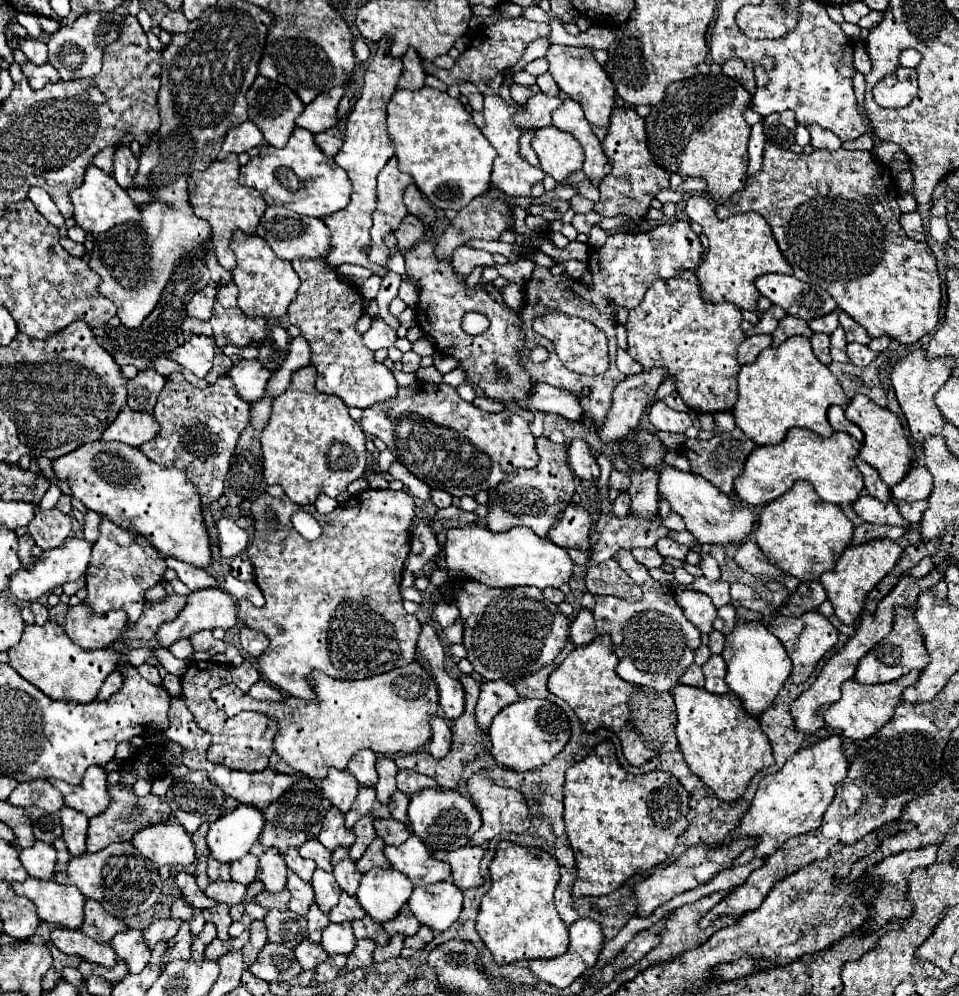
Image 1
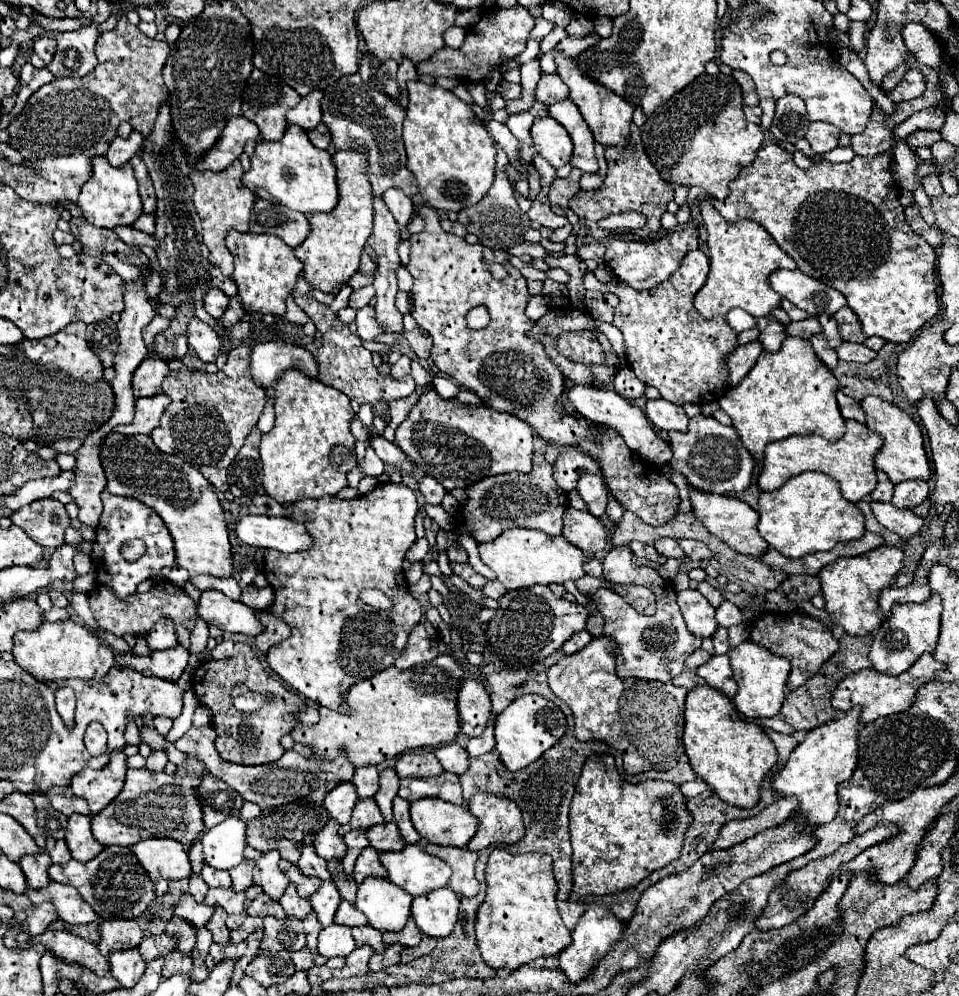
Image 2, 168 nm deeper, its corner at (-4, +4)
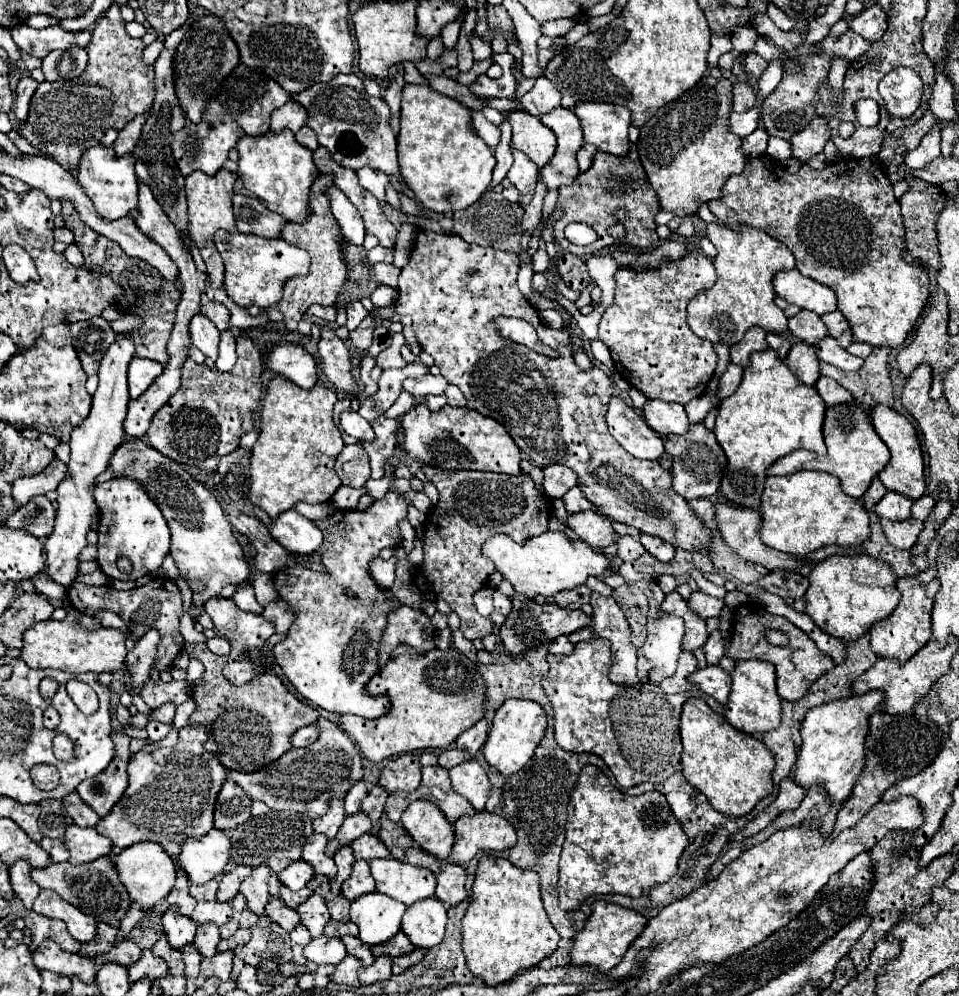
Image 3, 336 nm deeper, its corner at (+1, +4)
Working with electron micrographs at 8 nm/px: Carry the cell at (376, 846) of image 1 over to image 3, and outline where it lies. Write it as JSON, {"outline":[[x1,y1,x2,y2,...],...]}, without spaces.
{"outline":[[360,859,354,863,350,877,342,883,342,895,348,897,350,901,354,901,356,897,360,897,364,893,372,893,372,891,376,891,376,887,374,887,374,879,370,875,368,861]]}

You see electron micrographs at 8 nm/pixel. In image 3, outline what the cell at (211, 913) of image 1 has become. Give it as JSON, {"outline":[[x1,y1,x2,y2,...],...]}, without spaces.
{"outline":[[204,923,202,927,198,927,194,945,198,947,198,951,200,951,204,957,212,957,212,955,216,953,218,941,220,941,218,925,214,925,214,923]]}

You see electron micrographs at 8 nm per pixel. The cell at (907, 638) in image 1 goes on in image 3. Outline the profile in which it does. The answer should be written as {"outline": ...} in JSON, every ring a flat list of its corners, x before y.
{"outline":[[902,577,896,583,902,599,894,613,870,629,870,647,880,659,896,659,900,663,906,663,916,651,920,651,930,639,932,639,932,609,934,597,939,591,940,583,937,578,927,584,918,583,914,577]]}

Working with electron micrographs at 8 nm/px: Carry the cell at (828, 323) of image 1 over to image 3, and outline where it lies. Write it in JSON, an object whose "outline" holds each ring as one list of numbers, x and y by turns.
{"outline":[[768,333,766,341,768,341,768,347,770,347,770,349,778,351,780,359,786,359,786,355,788,355,790,347,794,345,794,339,792,339,792,337,788,337,788,335,774,335,774,333]]}

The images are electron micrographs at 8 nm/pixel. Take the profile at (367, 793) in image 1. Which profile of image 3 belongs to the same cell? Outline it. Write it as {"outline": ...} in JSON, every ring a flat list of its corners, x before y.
{"outline":[[358,811,358,813,354,813,354,815,348,815,348,817,344,819,338,835,336,835,332,841,328,841,326,853,328,853,328,855,334,855,334,853,338,851,338,847,350,845,354,839,358,839,358,837,364,835,364,833,368,833,370,827,372,827,372,823,370,823,370,819,366,819,366,815,362,815,362,811]]}

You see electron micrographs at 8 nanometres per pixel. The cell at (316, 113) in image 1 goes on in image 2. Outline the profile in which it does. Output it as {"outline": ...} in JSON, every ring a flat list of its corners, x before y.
{"outline":[[311,91,307,97,303,97,297,107,287,111,287,123,295,123,305,131,315,129,321,123,321,97,323,91]]}

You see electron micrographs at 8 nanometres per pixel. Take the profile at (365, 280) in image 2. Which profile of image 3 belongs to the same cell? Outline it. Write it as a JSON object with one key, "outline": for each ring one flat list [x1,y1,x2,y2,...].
{"outline":[[376,263,372,265,372,275,370,279,376,285,388,285,388,287,398,287,398,275,400,269,394,265,386,265,386,263]]}

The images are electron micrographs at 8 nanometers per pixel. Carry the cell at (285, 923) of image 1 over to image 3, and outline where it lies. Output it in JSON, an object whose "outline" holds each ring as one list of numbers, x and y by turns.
{"outline":[[276,923,270,927,252,927,252,939,242,947,242,959,248,965,258,965,266,959,282,965,292,961,292,947,288,931,282,931]]}

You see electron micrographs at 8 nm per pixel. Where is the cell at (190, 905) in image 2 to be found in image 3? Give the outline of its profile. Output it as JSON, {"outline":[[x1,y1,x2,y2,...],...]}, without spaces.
{"outline":[[176,905,168,907,168,911,162,915,162,923,164,923,164,931,166,931,168,941,170,941,172,947,180,949,180,947,194,941,198,925,192,923,190,917,182,915]]}

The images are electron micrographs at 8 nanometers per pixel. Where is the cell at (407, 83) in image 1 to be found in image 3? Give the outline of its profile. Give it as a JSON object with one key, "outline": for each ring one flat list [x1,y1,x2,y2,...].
{"outline":[[398,71,394,75,394,79,390,81,390,85,386,87,384,91,384,99,388,101,390,105,390,111,392,111,392,129,394,133,398,133,398,121,400,121,400,95,402,95,402,87,404,87,404,73]]}

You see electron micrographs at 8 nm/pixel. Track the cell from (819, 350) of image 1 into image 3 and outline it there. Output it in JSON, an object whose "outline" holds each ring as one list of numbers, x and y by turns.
{"outline":[[796,343,790,349,786,363,794,371,794,375,806,385,814,385,820,377,820,359,816,355,816,347,810,343]]}

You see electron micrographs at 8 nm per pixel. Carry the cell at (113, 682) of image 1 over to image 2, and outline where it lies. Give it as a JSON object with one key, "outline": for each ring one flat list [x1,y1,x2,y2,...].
{"outline":[[181,645,167,649,167,651,153,651,149,657,137,657,137,655,117,655,119,667,133,667,135,671,149,671,155,677,177,681,181,673,187,667,189,651]]}

